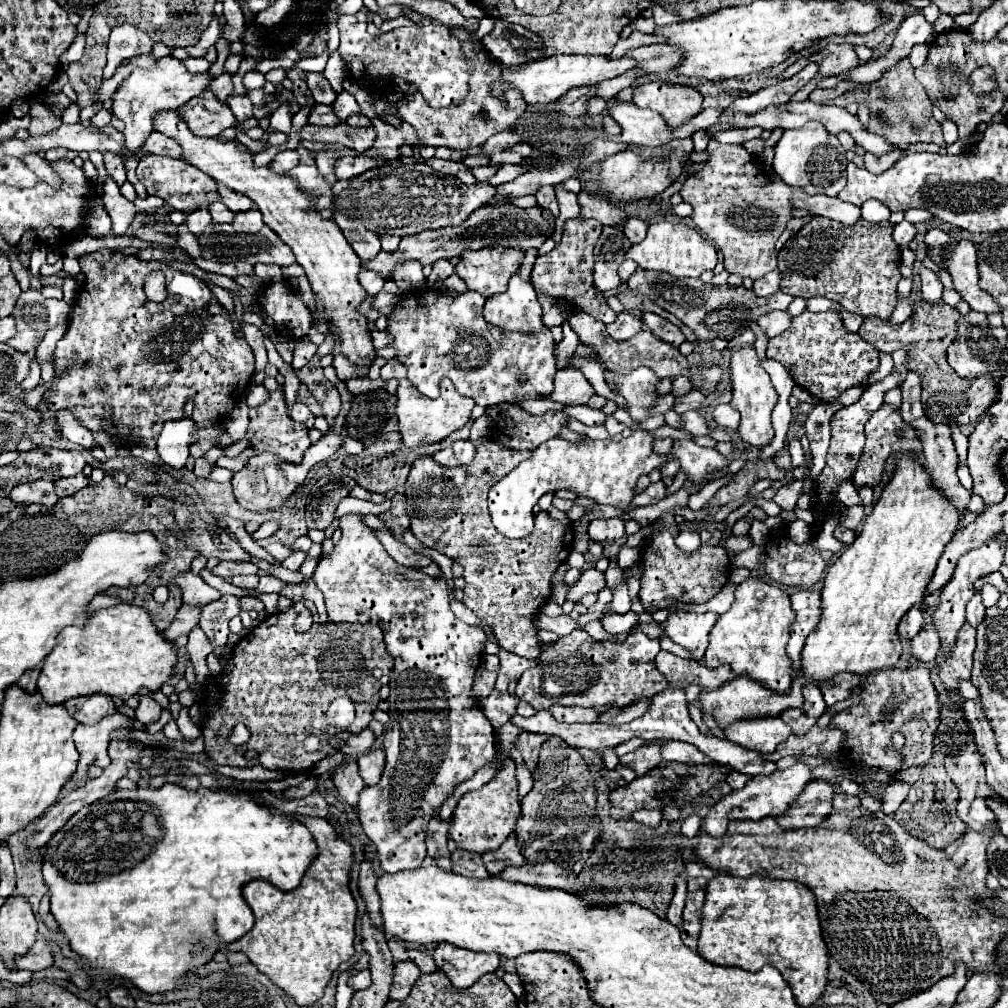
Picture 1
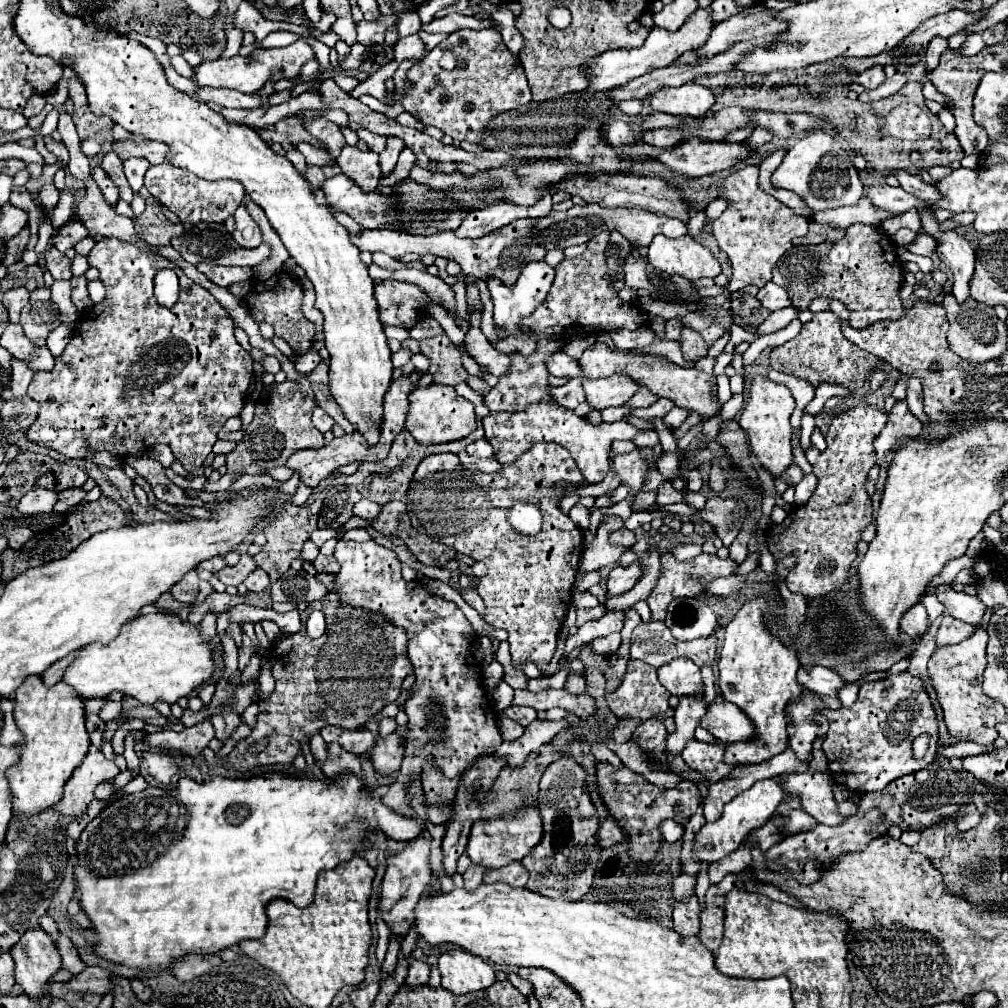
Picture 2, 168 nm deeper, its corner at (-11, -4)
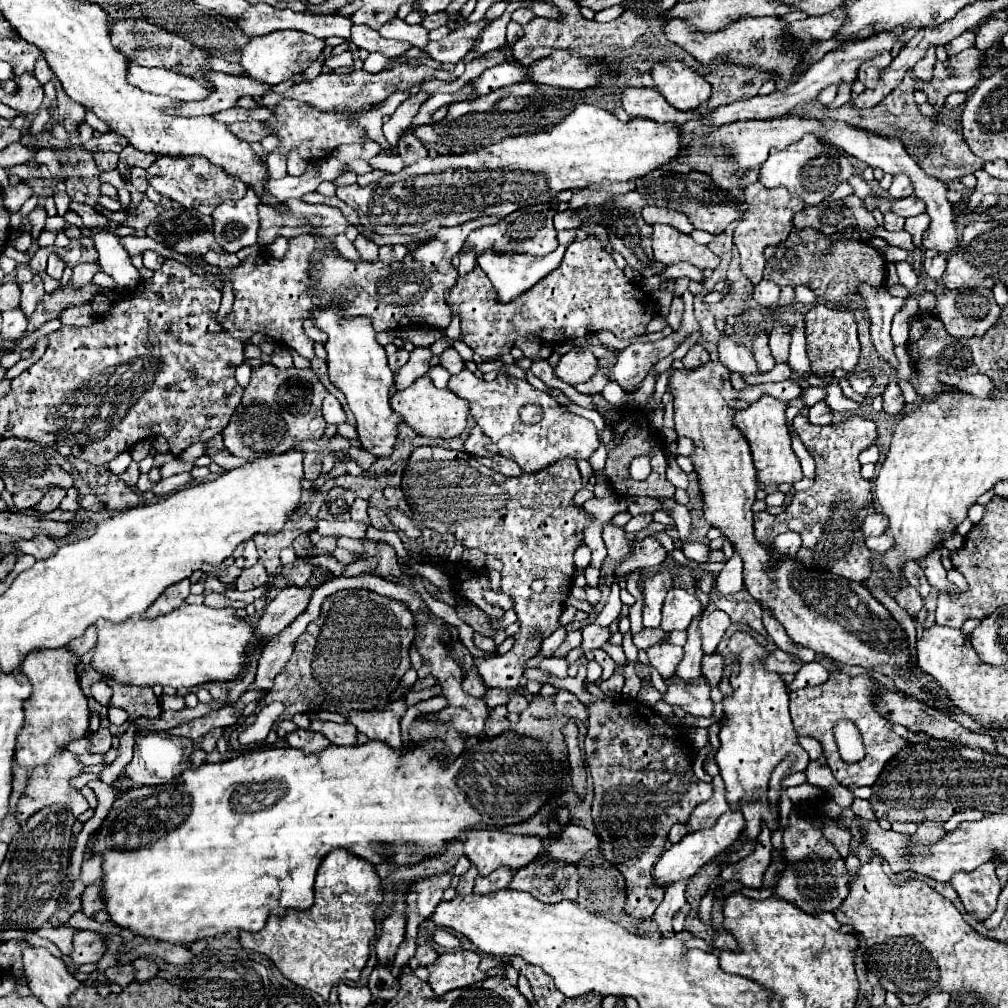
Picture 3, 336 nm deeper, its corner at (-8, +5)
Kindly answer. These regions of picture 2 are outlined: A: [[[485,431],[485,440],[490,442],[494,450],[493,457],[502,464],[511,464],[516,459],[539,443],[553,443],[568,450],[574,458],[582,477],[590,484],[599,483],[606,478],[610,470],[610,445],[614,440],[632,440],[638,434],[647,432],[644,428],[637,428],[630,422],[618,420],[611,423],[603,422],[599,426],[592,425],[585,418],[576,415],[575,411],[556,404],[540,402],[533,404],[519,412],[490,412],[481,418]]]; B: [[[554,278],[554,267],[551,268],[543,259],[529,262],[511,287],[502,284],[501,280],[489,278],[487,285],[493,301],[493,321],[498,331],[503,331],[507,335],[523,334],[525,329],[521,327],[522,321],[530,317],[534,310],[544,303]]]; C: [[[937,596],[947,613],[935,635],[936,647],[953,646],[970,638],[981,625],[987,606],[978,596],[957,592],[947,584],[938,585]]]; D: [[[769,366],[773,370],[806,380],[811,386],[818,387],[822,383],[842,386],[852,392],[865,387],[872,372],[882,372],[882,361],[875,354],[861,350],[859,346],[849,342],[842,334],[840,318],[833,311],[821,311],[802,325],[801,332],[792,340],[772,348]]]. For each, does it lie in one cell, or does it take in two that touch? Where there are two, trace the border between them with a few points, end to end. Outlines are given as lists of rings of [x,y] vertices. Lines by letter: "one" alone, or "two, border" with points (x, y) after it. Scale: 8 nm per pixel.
A: one
B: one
C: two, border (946, 614), (971, 623), (975, 627)
D: one

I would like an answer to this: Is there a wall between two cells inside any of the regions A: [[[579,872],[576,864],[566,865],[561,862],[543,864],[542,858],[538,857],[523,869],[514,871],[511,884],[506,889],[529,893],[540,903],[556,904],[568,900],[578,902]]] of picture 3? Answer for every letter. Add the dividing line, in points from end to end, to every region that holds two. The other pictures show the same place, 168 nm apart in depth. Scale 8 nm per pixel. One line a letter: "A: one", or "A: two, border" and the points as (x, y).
A: one

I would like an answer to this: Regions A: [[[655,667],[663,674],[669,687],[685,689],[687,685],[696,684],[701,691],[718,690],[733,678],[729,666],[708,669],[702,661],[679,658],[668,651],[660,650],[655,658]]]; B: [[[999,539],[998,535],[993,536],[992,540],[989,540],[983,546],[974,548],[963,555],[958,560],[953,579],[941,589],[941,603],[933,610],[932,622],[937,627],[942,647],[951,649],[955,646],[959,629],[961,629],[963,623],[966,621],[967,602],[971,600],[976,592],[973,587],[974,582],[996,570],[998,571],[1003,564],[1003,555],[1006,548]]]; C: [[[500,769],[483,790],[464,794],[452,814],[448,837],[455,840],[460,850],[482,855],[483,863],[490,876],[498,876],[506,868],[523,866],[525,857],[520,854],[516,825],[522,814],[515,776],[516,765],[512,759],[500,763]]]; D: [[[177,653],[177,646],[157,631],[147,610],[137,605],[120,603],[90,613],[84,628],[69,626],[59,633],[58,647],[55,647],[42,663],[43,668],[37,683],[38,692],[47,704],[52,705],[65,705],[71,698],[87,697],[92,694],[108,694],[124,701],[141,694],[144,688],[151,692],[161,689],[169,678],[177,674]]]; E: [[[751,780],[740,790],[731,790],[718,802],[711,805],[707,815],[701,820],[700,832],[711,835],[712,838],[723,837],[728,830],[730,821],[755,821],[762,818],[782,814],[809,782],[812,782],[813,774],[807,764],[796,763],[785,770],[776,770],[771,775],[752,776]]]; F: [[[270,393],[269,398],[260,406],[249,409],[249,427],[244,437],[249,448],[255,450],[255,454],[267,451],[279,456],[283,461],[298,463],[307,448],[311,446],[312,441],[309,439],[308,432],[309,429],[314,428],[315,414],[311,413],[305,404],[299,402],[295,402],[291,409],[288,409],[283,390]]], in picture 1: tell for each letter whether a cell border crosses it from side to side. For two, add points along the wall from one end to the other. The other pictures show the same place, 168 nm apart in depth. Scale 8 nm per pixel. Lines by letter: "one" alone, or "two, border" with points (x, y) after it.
A: one
B: one
C: two, border (515, 833), (496, 849), (488, 850), (482, 855)
D: one
E: one
F: two, border (288, 409), (288, 413), (308, 429)

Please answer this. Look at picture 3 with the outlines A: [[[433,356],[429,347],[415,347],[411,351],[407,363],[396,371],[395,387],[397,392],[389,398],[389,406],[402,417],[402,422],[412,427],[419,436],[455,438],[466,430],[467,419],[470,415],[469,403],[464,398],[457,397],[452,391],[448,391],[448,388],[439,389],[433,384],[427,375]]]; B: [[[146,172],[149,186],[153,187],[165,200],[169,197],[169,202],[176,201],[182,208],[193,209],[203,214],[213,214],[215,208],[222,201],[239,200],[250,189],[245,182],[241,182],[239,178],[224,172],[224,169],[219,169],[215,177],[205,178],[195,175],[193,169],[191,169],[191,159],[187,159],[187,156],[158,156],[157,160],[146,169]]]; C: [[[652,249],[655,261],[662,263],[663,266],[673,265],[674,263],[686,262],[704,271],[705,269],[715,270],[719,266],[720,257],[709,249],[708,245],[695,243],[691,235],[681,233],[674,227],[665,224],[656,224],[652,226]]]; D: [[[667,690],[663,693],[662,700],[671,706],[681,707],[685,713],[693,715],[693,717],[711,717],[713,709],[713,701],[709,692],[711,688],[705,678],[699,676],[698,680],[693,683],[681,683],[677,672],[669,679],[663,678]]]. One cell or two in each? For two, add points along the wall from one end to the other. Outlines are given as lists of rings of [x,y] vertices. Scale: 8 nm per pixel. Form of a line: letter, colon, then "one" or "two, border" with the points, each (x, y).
A: two, border (426, 374), (419, 376), (404, 388), (397, 390)
B: one
C: one
D: one

